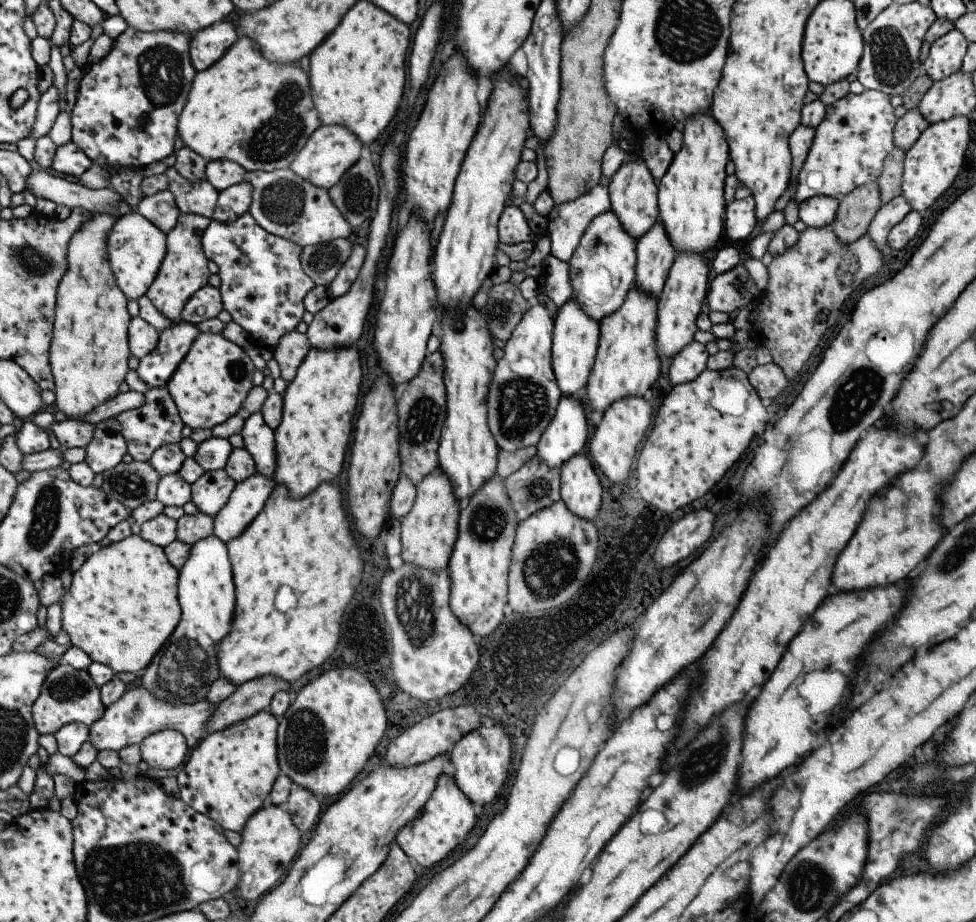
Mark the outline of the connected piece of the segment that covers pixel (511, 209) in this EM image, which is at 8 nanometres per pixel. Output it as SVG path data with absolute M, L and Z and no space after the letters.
M504 206L497 223L498 242L513 245L533 240L528 228L528 219L517 206Z

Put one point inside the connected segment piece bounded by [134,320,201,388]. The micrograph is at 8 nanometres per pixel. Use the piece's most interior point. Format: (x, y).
(155, 368)

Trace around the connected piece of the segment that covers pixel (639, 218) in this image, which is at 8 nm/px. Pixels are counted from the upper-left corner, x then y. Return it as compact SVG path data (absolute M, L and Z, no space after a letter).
M641 160L625 162L617 168L617 172L611 176L608 185L608 198L610 211L617 216L623 232L631 237L631 240L639 240L656 221L657 210L657 182L649 174L649 170Z

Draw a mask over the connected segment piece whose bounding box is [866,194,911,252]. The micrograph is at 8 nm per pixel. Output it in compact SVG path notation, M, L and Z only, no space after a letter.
M899 194L889 200L887 204L882 204L878 212L873 216L866 231L866 236L873 242L875 248L881 252L885 246L889 230L898 224L909 212L911 208L907 205L907 200Z

